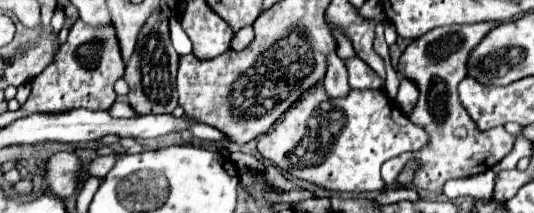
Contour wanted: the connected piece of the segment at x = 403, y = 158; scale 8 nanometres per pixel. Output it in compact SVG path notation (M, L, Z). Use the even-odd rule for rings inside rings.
M482 21L472 25L452 25L452 27L436 27L436 31L428 31L420 39L412 41L400 57L398 71L402 77L412 79L420 89L420 99L410 113L410 121L424 127L430 135L428 147L416 153L400 155L400 165L406 165L408 159L422 161L422 169L414 177L414 185L426 191L442 191L442 185L448 179L474 177L492 169L498 161L502 161L514 147L516 137L504 131L504 127L480 131L476 123L472 123L470 115L460 105L456 87L468 73L468 55L480 45L484 35L498 27L498 21Z

